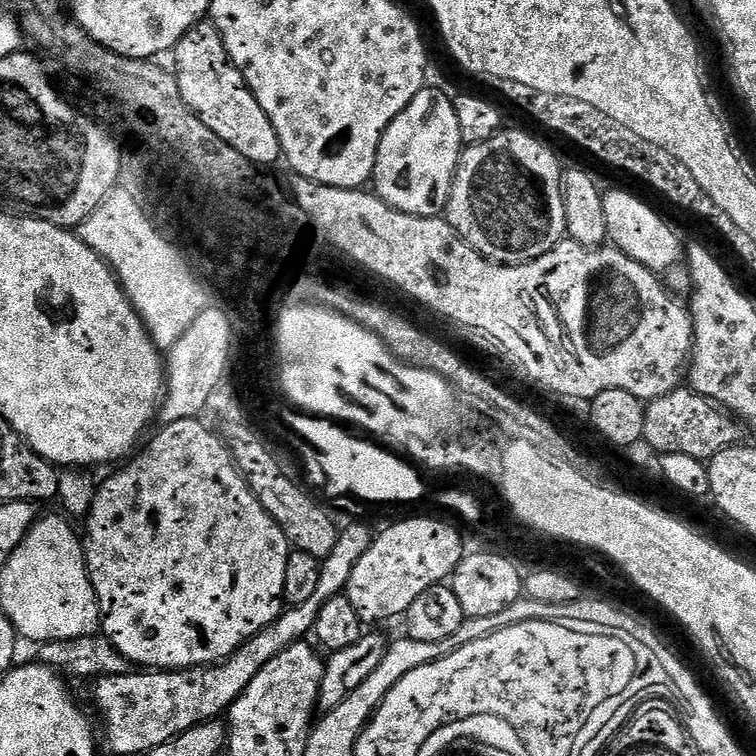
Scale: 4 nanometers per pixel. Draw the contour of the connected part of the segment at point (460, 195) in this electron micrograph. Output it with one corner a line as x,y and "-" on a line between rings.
505,127
486,142
481,144
467,145
461,151
460,161
456,167
456,176
452,180
452,189
448,195
448,207
446,209
446,219
452,229
470,245
478,254
482,254
487,260
493,260
495,264
525,264
527,260
537,260
542,258
554,246
558,246
560,241
565,239
568,227
566,226
566,206
564,205
564,181
562,179
562,167
560,160
556,157
556,152
548,144
543,144
536,136
531,136
528,132
519,132
516,128

